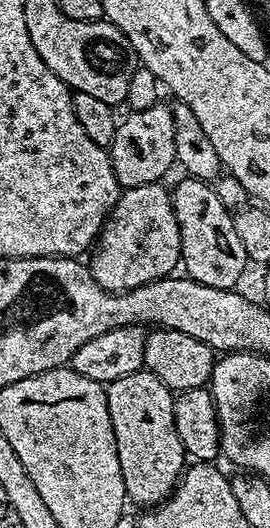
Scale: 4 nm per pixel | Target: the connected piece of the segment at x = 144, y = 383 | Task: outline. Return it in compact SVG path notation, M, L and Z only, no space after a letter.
M143 370L116 378L106 388L106 397L116 434L116 454L120 454L120 474L124 474L126 499L131 505L143 504L143 509L153 509L170 499L188 464L180 434L176 434L175 393L164 386L160 378Z

